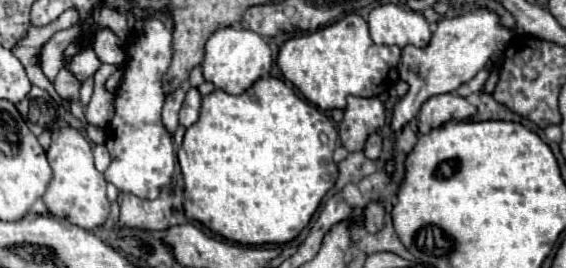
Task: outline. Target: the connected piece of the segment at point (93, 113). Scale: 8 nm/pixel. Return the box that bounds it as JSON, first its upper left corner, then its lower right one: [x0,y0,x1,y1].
[86,65,118,127]

